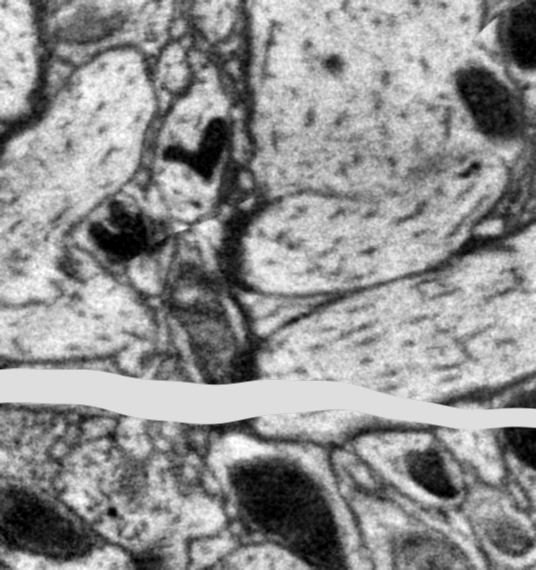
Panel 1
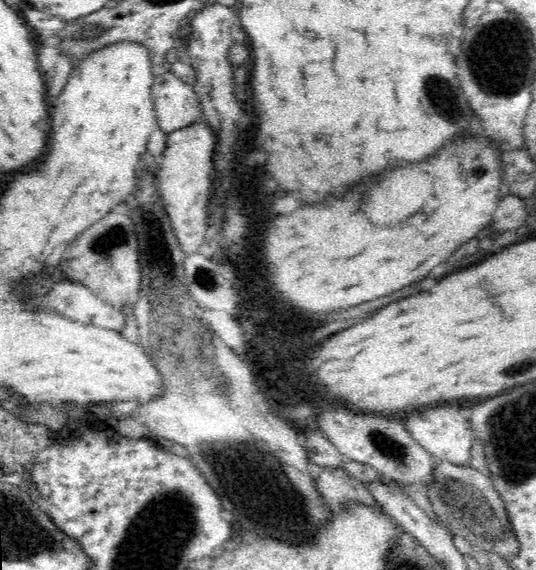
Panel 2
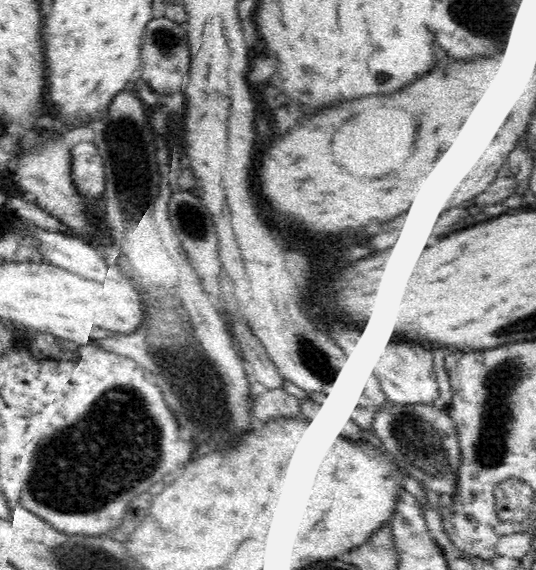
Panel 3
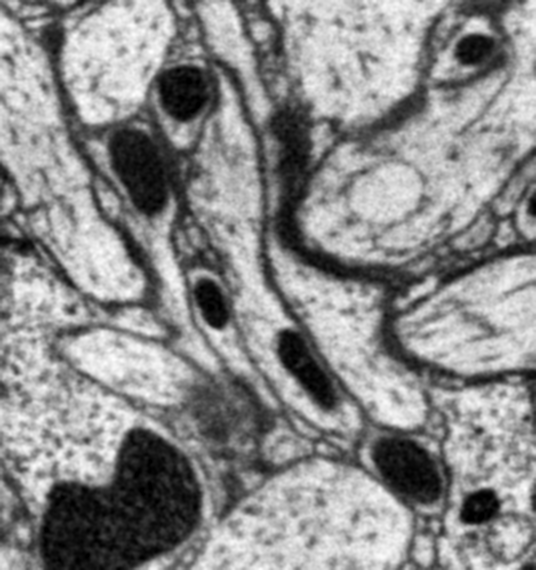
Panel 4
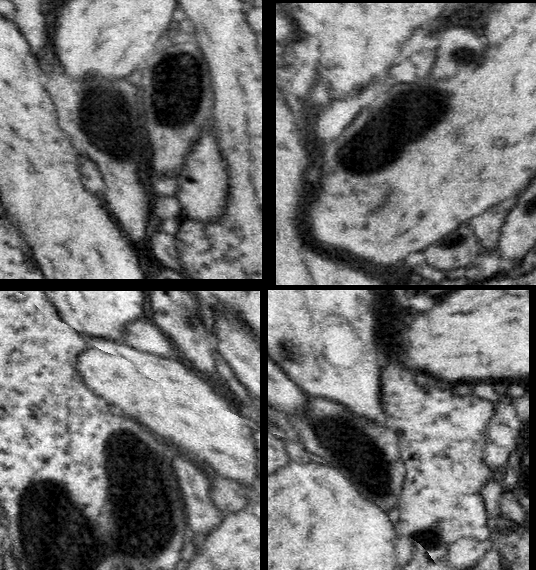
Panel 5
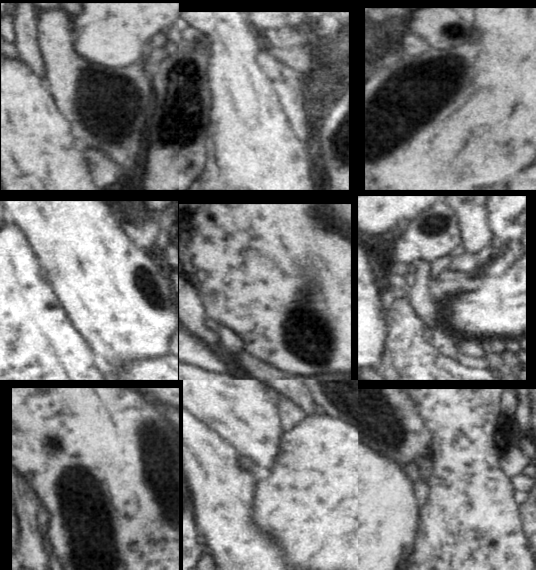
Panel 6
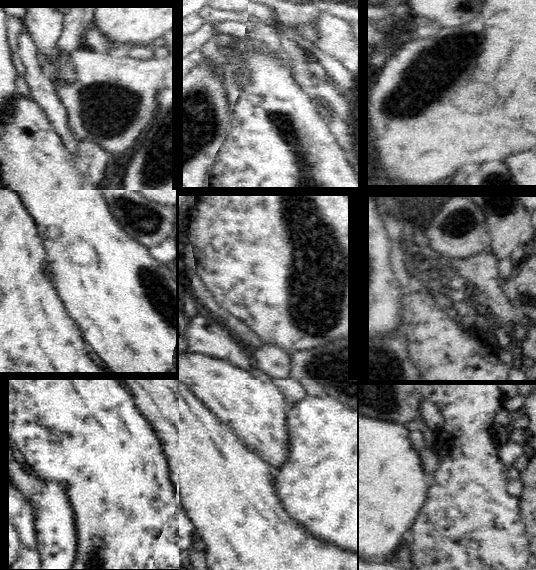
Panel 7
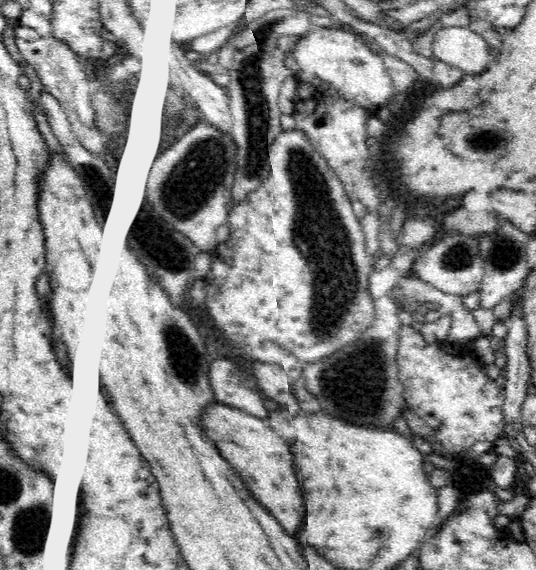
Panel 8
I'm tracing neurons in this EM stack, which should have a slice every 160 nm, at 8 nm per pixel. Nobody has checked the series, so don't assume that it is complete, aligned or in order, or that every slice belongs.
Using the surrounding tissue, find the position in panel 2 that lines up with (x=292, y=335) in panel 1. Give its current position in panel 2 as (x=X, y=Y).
(x=275, y=367)

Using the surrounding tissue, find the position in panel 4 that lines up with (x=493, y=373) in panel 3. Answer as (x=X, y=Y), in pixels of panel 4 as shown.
(x=496, y=412)

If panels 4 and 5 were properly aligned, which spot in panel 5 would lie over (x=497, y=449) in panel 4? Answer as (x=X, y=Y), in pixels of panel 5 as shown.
(x=464, y=464)

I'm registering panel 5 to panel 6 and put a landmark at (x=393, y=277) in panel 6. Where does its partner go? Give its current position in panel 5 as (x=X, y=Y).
(x=383, y=300)

